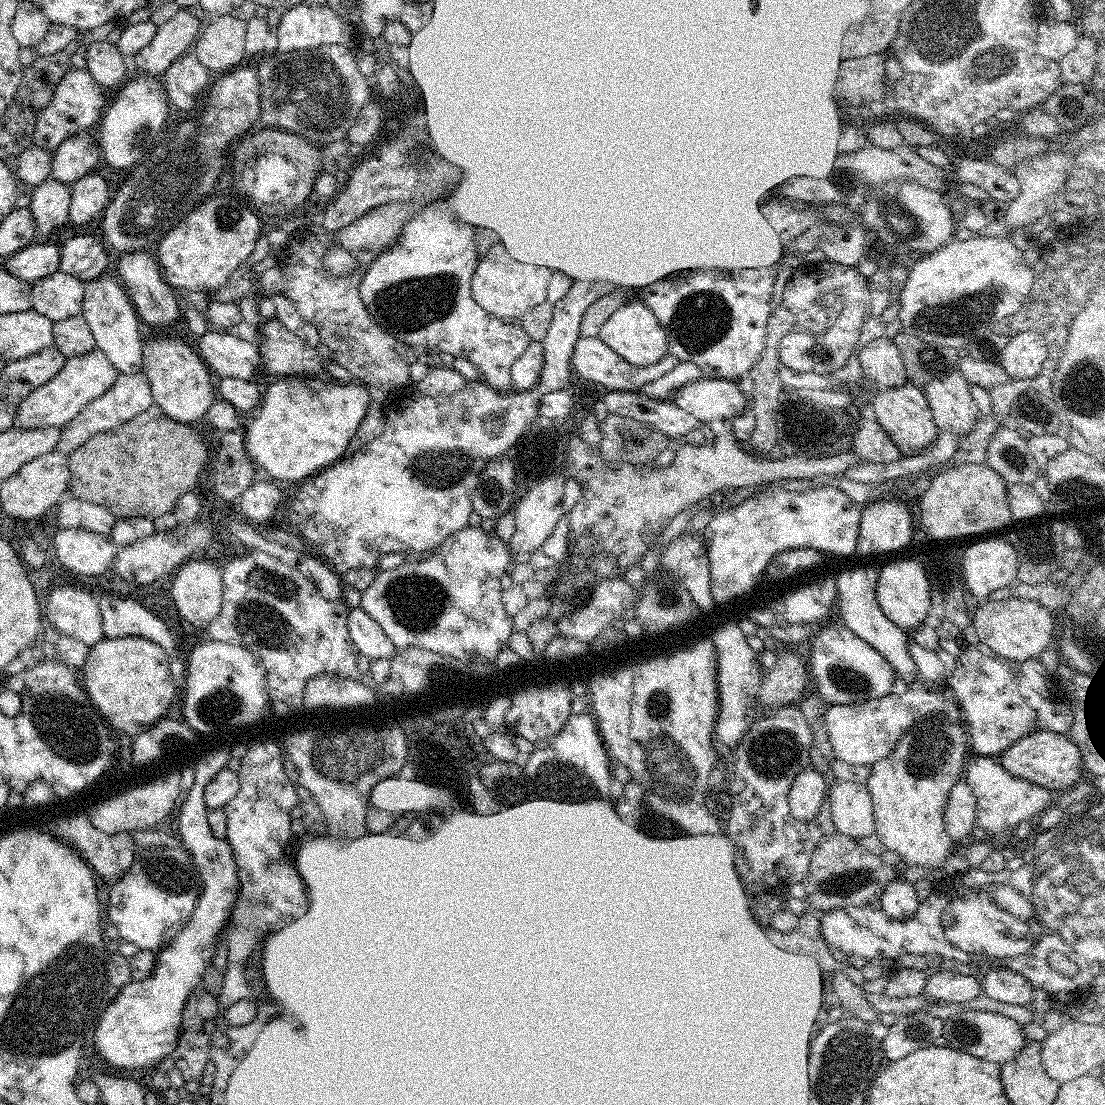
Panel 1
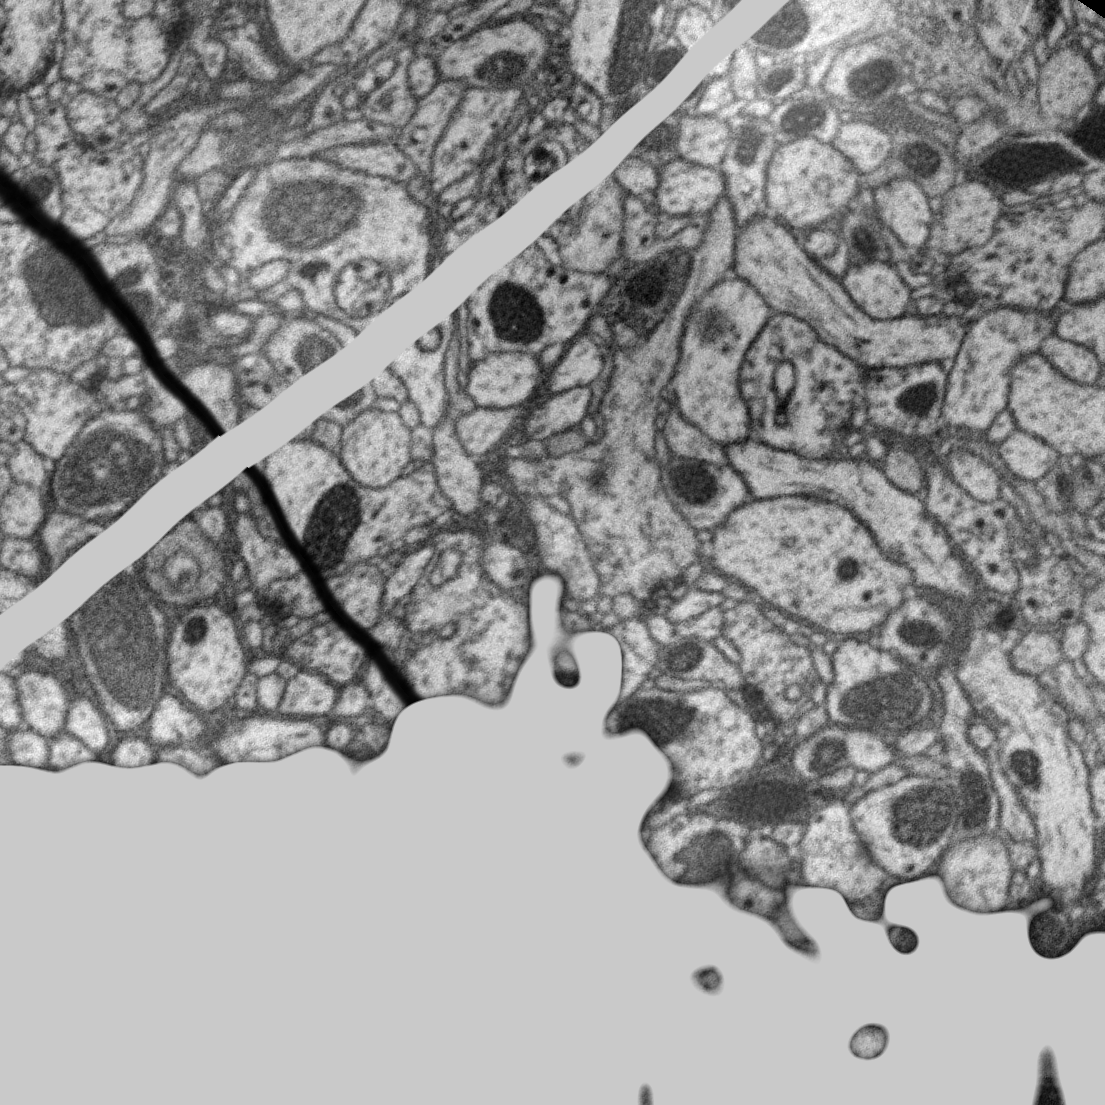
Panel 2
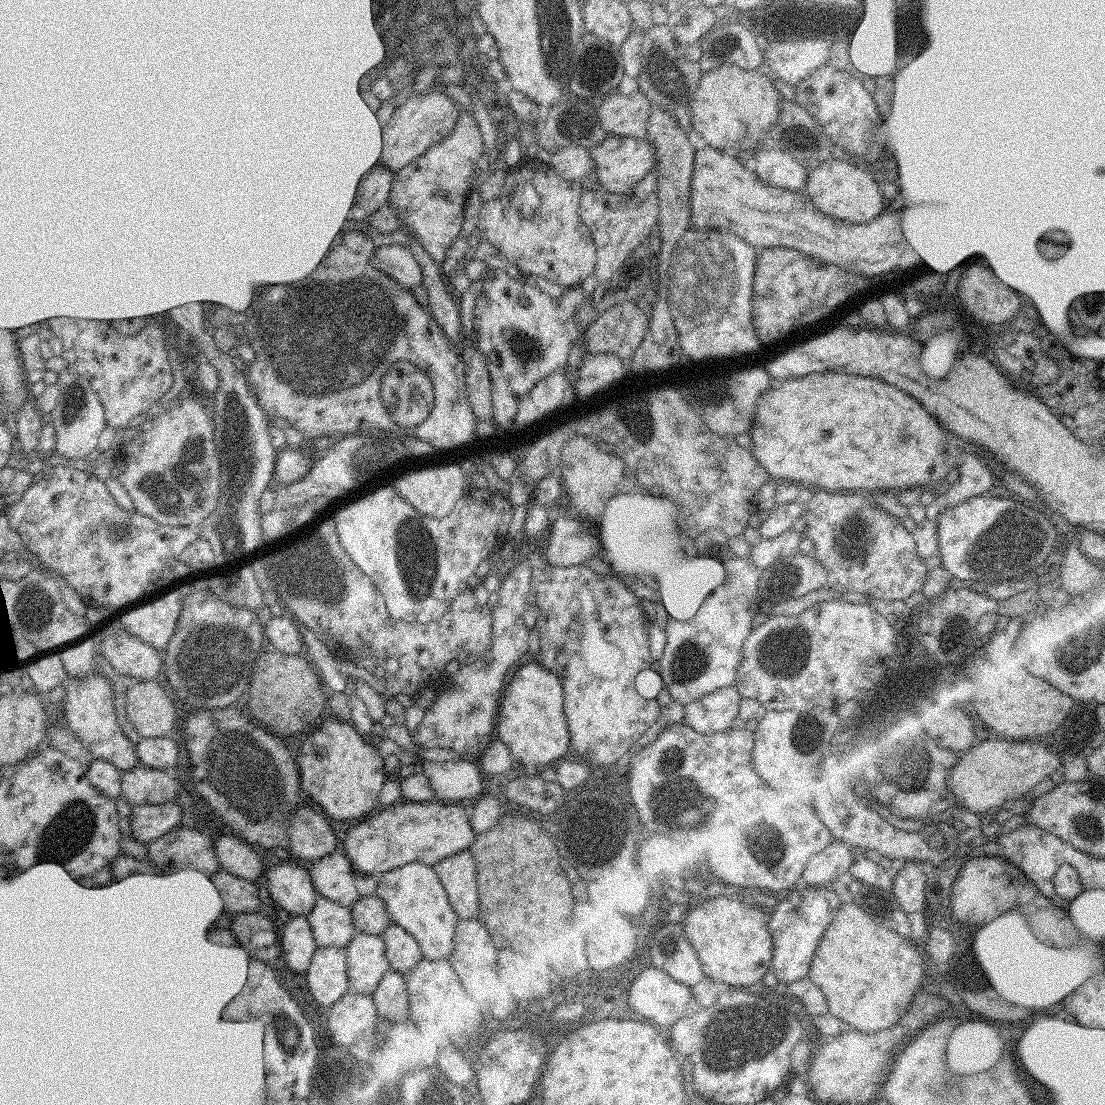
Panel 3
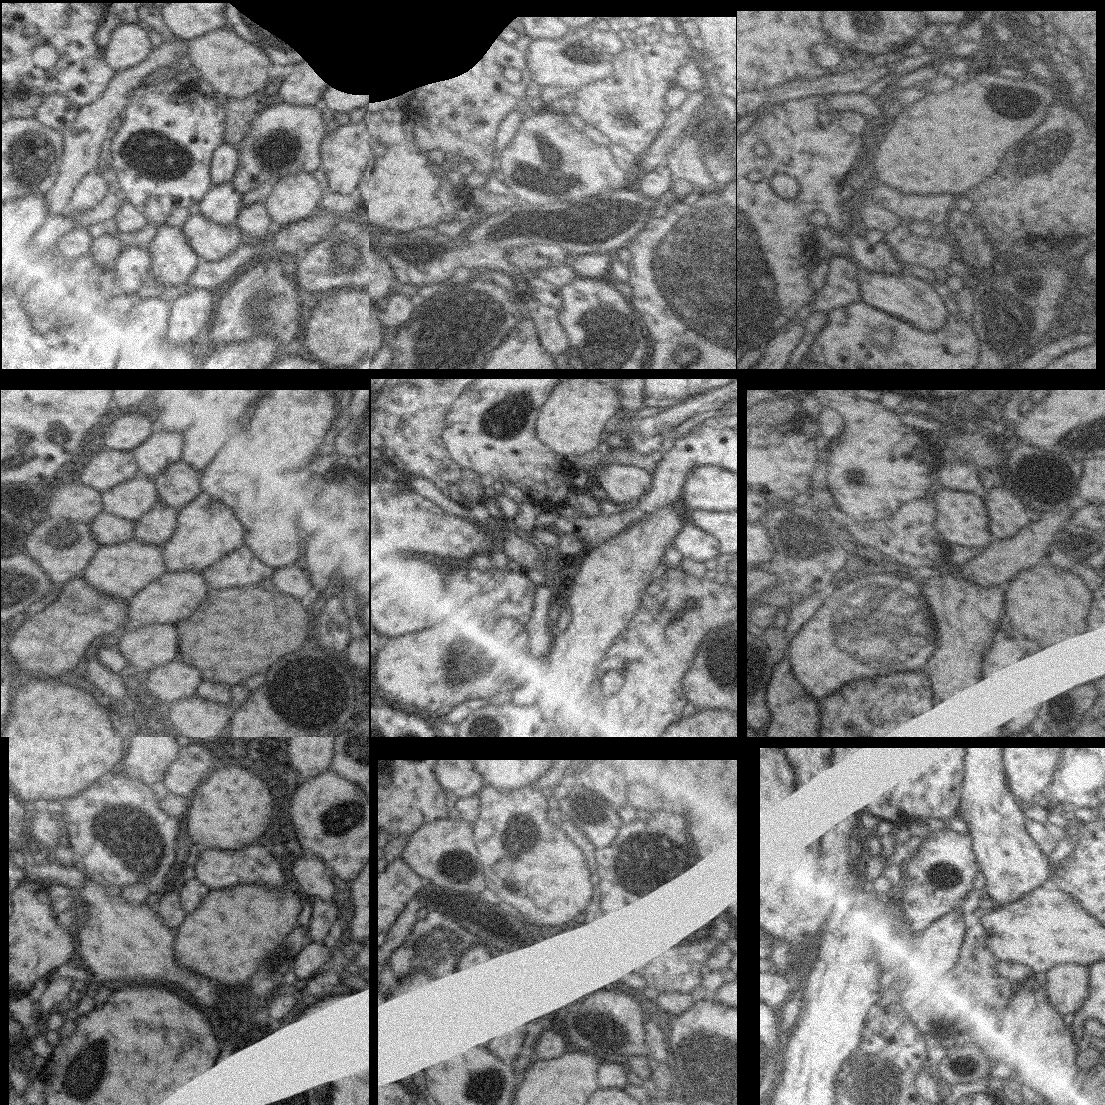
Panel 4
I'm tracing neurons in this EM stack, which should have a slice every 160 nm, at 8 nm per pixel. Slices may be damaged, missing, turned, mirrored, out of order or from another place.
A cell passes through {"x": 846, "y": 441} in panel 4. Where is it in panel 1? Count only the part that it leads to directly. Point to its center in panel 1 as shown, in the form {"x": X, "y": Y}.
{"x": 801, "y": 353}

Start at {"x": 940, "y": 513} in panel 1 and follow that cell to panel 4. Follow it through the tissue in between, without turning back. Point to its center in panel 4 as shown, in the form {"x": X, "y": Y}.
{"x": 1048, "y": 606}

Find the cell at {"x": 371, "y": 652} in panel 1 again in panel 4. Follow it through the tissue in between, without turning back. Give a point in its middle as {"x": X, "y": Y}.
{"x": 457, "y": 774}

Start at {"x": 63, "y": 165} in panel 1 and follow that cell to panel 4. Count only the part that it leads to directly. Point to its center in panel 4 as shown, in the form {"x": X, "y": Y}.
{"x": 173, "y": 261}

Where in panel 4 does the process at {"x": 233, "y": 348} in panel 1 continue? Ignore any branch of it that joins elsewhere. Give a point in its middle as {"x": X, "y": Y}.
{"x": 324, "y": 553}

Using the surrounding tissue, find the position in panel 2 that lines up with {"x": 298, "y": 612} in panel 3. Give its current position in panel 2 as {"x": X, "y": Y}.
{"x": 229, "y": 499}

